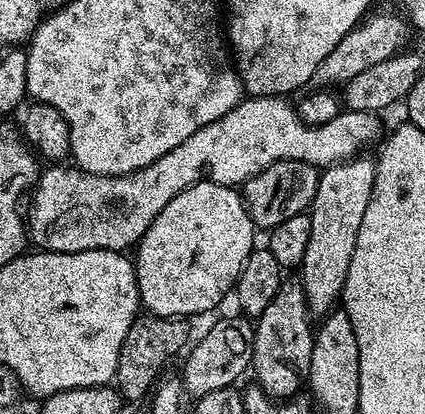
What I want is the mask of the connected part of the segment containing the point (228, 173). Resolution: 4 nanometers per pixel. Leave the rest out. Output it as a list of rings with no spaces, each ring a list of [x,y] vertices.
[[[282,96],[243,97],[232,112],[194,132],[184,144],[160,156],[160,160],[131,174],[96,176],[70,164],[54,164],[51,170],[43,169],[28,198],[29,241],[33,245],[35,242],[35,247],[65,254],[89,250],[126,252],[129,246],[130,249],[137,247],[152,220],[184,188],[201,181],[238,188],[252,176],[264,172],[264,168],[288,160],[319,168],[334,166],[359,157],[365,151],[362,149],[374,141],[377,143],[383,133],[378,114],[343,109],[336,120],[309,126],[297,109],[286,102],[289,101]]]

